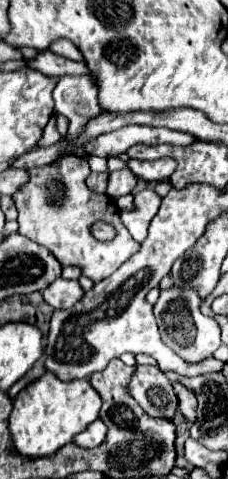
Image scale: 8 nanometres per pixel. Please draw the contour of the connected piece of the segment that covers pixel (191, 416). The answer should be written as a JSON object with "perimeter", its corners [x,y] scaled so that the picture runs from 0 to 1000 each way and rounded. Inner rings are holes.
{"perimeter":[[[759,800],[759,808],[768,808],[768,820],[776,820],[776,829],[785,829],[785,858],[794,858],[829,879],[855,879],[855,854],[864,854],[864,833],[855,833],[855,825],[846,825],[838,816],[820,816],[811,808],[794,808],[794,804],[768,804],[768,800]]]}

